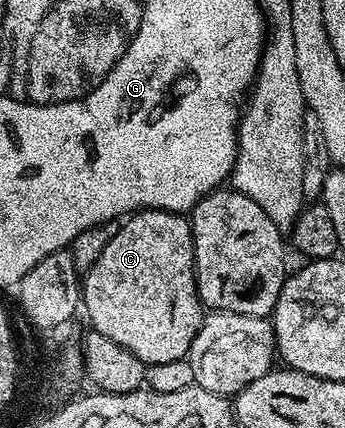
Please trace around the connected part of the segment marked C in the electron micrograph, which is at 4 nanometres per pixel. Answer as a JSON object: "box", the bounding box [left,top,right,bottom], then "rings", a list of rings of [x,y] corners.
{"box":[83,210,203,366],"rings":[[[143,210],[126,217],[116,227],[111,244],[103,248],[99,260],[84,275],[83,310],[89,313],[90,327],[96,333],[115,340],[143,363],[154,366],[185,358],[203,321],[203,303],[197,295],[197,272],[193,269],[190,219],[170,210]]]}

